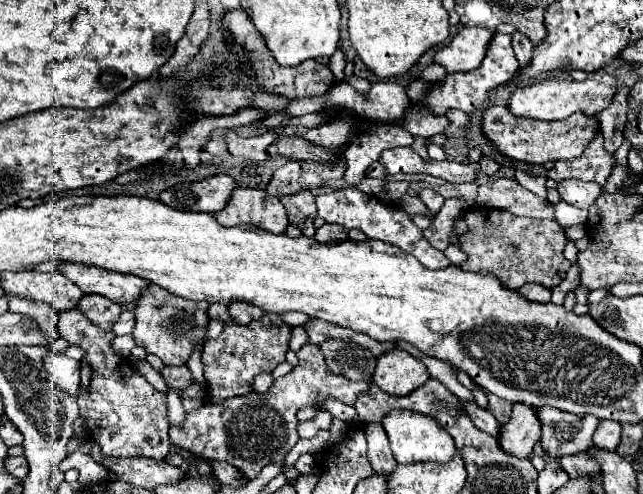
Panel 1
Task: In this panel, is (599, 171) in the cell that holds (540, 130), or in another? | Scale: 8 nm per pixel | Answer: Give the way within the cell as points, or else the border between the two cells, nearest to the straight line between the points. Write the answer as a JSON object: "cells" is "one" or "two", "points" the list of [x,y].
{"cells":"two","points":[[555,162],[577,159],[581,152],[584,152],[588,143],[592,141],[593,136],[596,136],[597,130],[599,130]]}

